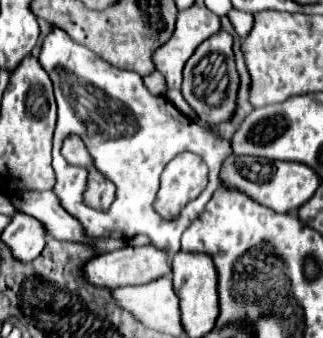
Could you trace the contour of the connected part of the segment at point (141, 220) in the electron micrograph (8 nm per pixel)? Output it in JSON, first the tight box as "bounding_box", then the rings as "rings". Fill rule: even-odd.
{"bounding_box":[39,28,233,256],"rings":[[[53,28],[43,38],[39,62],[52,80],[59,106],[59,118],[53,138],[53,170],[57,176],[53,192],[61,200],[61,206],[79,220],[83,232],[91,238],[125,240],[135,234],[147,234],[151,242],[157,244],[157,248],[169,248],[169,254],[173,256],[179,250],[181,232],[197,218],[197,212],[205,208],[213,192],[221,186],[219,172],[225,158],[233,154],[231,142],[219,136],[213,126],[205,128],[195,120],[183,116],[165,96],[151,94],[137,72],[119,70],[107,64],[89,48],[73,42],[61,28]],[[63,70],[75,75],[81,84],[60,84]],[[69,134],[77,134],[83,138],[89,154],[93,156],[95,168],[117,186],[117,198],[105,212],[87,206],[83,200],[87,188],[87,170],[67,164],[59,154],[61,142]],[[179,152],[199,154],[207,162],[209,184],[205,192],[201,192],[197,200],[189,202],[177,218],[163,220],[155,212],[153,202],[159,190],[163,168]]]}

